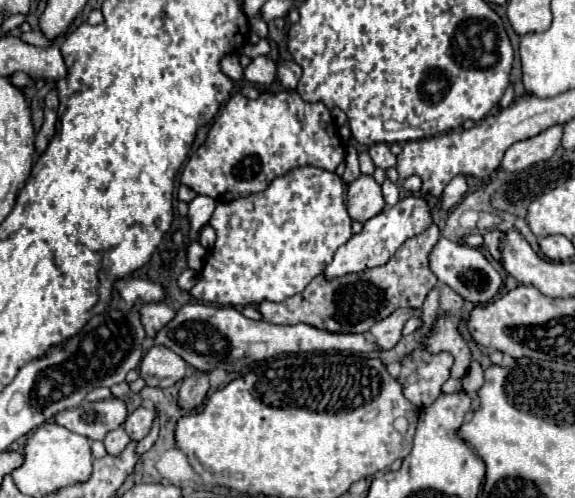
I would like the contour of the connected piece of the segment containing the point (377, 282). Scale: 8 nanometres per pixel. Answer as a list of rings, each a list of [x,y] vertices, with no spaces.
[[[428,226],[420,236],[408,238],[392,256],[392,260],[380,268],[372,268],[368,272],[348,274],[336,280],[324,280],[324,276],[316,276],[308,284],[308,288],[284,302],[268,302],[264,300],[258,310],[264,320],[270,324],[312,324],[316,328],[324,328],[328,332],[368,332],[368,328],[390,316],[400,308],[416,308],[420,310],[428,292],[436,286],[436,276],[430,270],[430,252],[440,238],[438,226]]]

